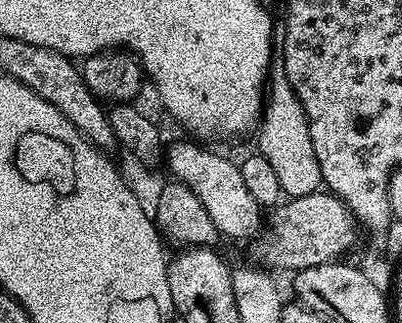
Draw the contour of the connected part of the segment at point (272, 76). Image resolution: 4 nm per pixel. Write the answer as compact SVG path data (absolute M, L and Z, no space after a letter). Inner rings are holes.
M279 58L272 61L269 69L263 115L257 126L258 132L258 153L269 158L277 178L280 179L284 195L289 198L303 197L320 189L322 176L313 152L313 142L309 137L307 115L304 114L304 107L301 106L288 80L283 61Z

